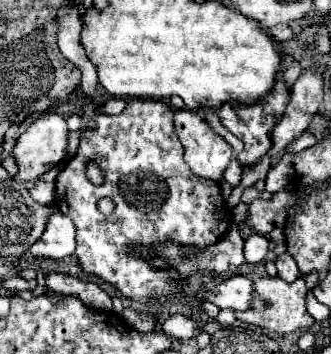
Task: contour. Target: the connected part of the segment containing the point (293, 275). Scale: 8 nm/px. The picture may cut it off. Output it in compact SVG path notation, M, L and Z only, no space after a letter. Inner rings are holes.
M284 252L282 256L276 258L276 268L278 268L278 276L280 276L282 280L286 280L286 282L294 282L294 280L300 276L298 266L296 266L296 262L290 258L288 252Z

